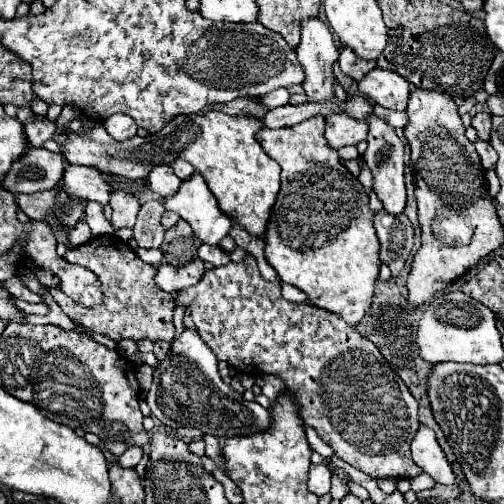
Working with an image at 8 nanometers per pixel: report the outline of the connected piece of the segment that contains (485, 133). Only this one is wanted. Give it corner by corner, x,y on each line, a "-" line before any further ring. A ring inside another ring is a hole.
477,113
471,125
477,129
479,141
489,141
489,135
491,135
491,115
489,113

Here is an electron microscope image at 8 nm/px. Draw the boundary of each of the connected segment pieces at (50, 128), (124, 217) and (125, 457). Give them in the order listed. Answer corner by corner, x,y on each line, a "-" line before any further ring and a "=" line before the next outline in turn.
43,119
43,121
27,121
23,125
23,131
25,131
25,137
27,137
27,143
31,147
43,147
45,141
53,139
55,135
55,123
=
113,189
111,191
111,199
109,199
109,205
113,209
113,219
111,219
111,225
117,229
121,227
133,227
135,225
135,219
137,219
137,213
141,209
141,203
139,203
139,197
135,193
129,193
129,191
123,191
123,189
=
129,447
121,457
119,457
119,463
123,467
135,467
143,457
143,449
141,447

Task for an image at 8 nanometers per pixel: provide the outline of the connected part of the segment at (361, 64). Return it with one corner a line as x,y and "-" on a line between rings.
343,47
341,49
341,55
339,55
339,67
345,75
349,75
351,79
355,81
361,81
371,69
377,67
375,61
367,61
367,59
359,59
355,55
355,51
351,51
349,47

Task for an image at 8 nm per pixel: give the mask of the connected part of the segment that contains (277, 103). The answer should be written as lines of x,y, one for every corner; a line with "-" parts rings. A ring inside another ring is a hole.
281,87
281,89
277,89
277,91
271,91
269,95
263,95
263,97
261,97
263,105
267,105
269,109
287,105
289,99
291,99
291,93
289,93
289,89
285,89
285,87

